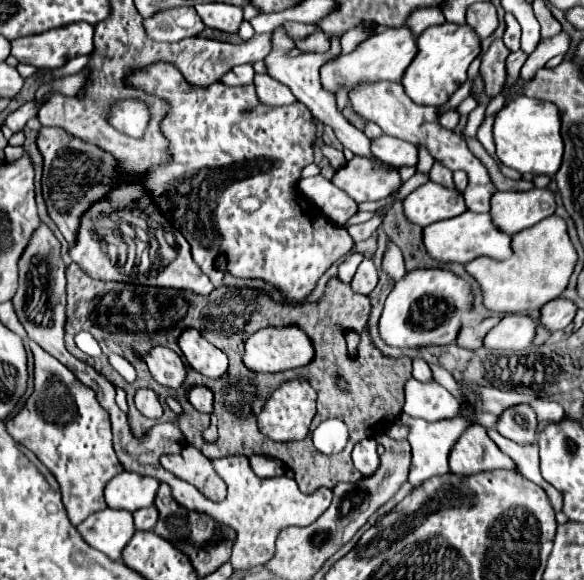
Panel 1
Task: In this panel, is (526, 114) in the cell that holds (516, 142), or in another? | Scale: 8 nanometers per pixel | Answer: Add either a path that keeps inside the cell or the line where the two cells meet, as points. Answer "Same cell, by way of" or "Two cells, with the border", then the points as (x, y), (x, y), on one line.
Same cell, by way of (523, 129)

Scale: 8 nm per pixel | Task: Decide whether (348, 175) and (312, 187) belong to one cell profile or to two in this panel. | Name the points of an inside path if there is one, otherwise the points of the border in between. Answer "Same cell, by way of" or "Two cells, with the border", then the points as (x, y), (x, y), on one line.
Two cells, with the border (331, 181), (336, 187), (338, 187), (338, 189), (345, 191), (348, 197), (351, 197), (356, 203), (359, 204)

